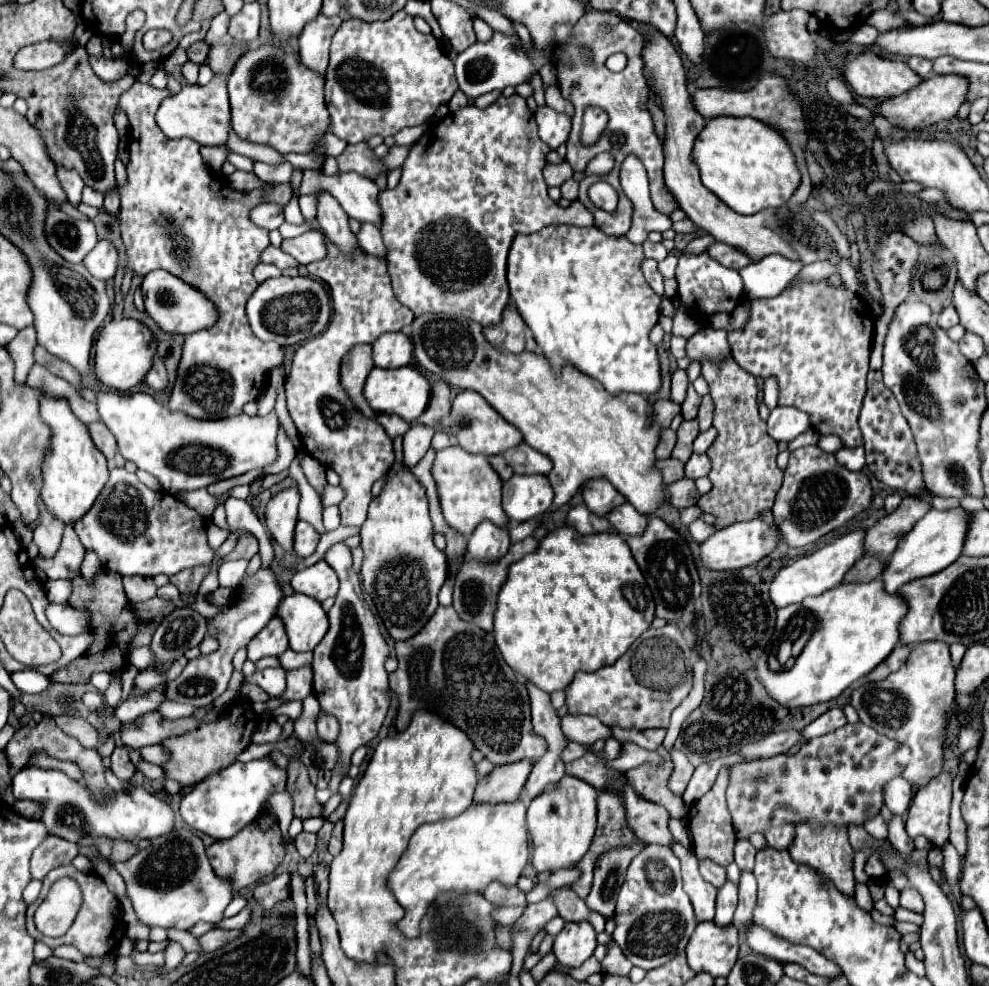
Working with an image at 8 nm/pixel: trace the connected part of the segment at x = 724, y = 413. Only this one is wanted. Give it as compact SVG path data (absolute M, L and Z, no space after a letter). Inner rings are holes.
M734 359L724 361L724 365L708 365L708 361L704 361L702 377L708 381L710 395L716 405L714 427L718 429L718 437L706 451L712 461L708 477L714 487L710 493L700 497L698 507L704 513L714 515L714 527L722 529L734 521L756 519L762 509L770 509L782 485L782 471L776 467L776 441L768 437L766 423L758 415L756 379L740 369Z

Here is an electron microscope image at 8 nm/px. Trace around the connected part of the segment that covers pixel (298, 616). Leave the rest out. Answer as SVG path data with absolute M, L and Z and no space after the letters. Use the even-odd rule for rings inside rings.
M288 595L280 601L276 617L284 623L292 651L312 651L328 631L322 605L308 595Z

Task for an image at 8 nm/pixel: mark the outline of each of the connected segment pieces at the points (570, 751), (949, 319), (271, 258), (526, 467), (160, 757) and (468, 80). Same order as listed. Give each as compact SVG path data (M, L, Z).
M568 739L568 745L566 745L564 753L562 753L562 757L564 757L564 763L568 763L568 761L574 761L574 759L582 757L584 753L588 753L588 749L590 749L590 747L586 747L586 745L580 745L580 743L576 743L576 741Z
M954 305L946 307L946 309L938 315L938 325L940 325L942 329L950 329L950 327L956 325L956 323L958 323L958 313L956 313Z
M266 247L264 249L264 253L262 253L262 263L274 263L278 269L290 269L290 267L300 267L300 263L294 259L294 257L290 257L288 253L284 253L282 249L278 249L278 247Z
M520 443L518 447L508 449L502 455L518 475L536 475L536 473L548 475L552 471L552 461L546 455L538 453L536 449L528 447L526 443Z
M150 745L150 747L142 747L140 749L142 753L142 759L150 761L150 763L156 763L156 765L162 765L168 761L168 753L162 745Z
M494 31L490 41L478 41L472 47L468 47L466 51L458 53L458 57L454 59L454 65L456 65L456 79L460 85L460 91L468 99L476 99L494 89L502 91L508 85L516 87L520 83L528 83L532 79L532 75L538 73L538 67L534 67L534 63L526 57L526 53L522 49L520 37L506 35L500 31Z

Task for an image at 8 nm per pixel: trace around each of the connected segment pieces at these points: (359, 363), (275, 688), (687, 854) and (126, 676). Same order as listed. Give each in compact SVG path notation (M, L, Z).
M370 345L352 347L348 351L348 357L344 357L344 365L340 365L340 377L342 377L340 381L344 385L344 391L348 393L348 397L352 397L352 403L360 409L360 413L364 413L364 417L370 417L370 419L374 419L376 413L366 403L362 395L362 387L372 367L374 363L372 363Z
M282 667L276 669L262 669L250 677L244 677L248 683L262 687L270 697L280 697L286 689L286 671Z
M678 845L678 847L674 847L674 853L682 863L684 891L688 893L688 897L692 901L696 919L698 921L712 921L714 919L714 903L716 903L718 889L714 885L708 885L708 881L704 881L700 877L698 859L690 849Z
M129 666L126 670L121 672L122 701L125 701L128 698L134 686L134 679L138 673L139 670L134 666Z

